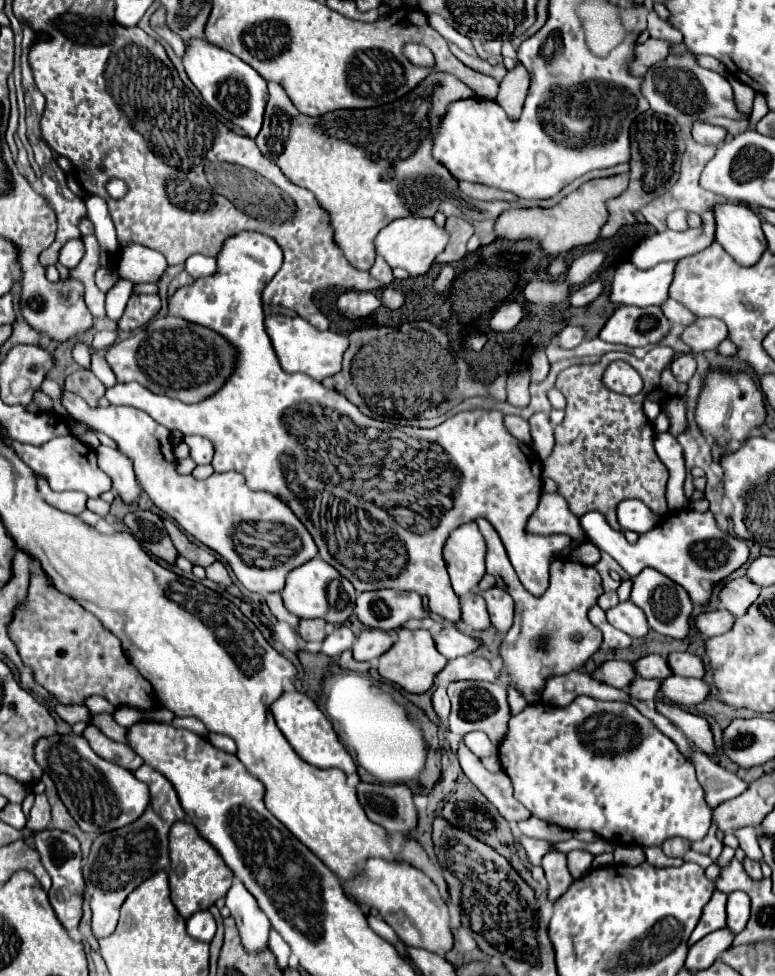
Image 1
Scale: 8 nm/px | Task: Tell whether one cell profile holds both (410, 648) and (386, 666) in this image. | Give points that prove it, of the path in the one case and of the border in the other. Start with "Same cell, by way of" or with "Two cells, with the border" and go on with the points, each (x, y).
Same cell, by way of (399, 657)

